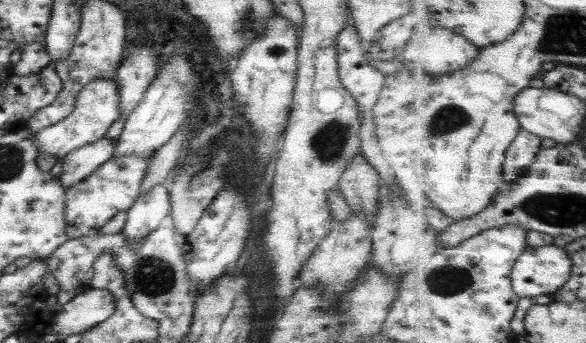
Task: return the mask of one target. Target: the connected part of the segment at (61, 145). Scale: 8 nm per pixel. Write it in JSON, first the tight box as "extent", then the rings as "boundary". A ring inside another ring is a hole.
{"extent":[34,77,121,159],"boundary":[[[113,77],[96,79],[81,89],[73,112],[66,119],[36,133],[34,144],[38,147],[40,155],[55,155],[61,159],[70,151],[101,139],[120,116],[121,105],[116,81]]]}

